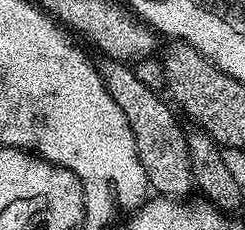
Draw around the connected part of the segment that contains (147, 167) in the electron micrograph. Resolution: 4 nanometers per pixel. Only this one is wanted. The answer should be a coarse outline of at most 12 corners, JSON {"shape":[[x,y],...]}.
{"shape":[[133,65],[98,75],[124,112],[149,189],[185,199],[194,177],[187,131]]}

